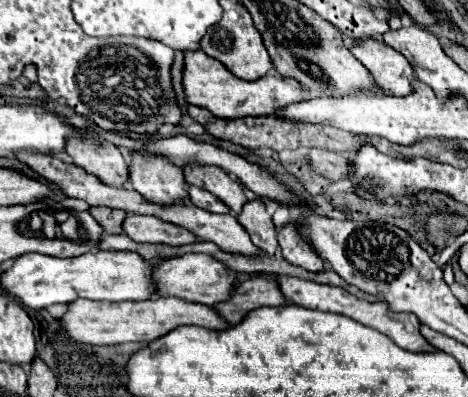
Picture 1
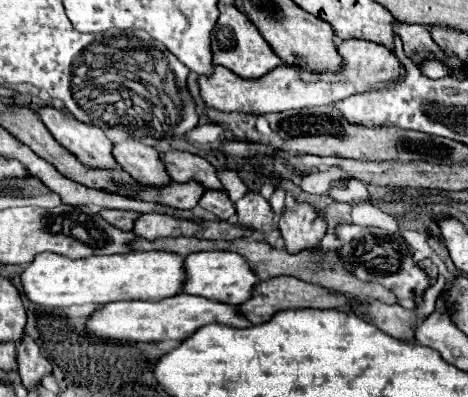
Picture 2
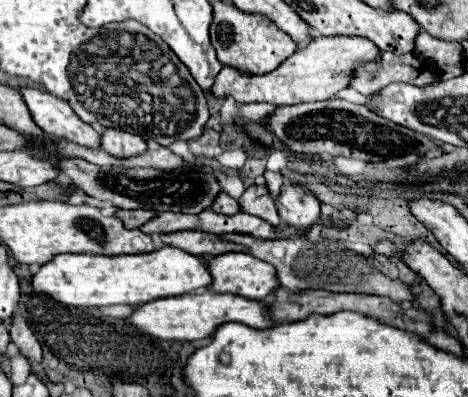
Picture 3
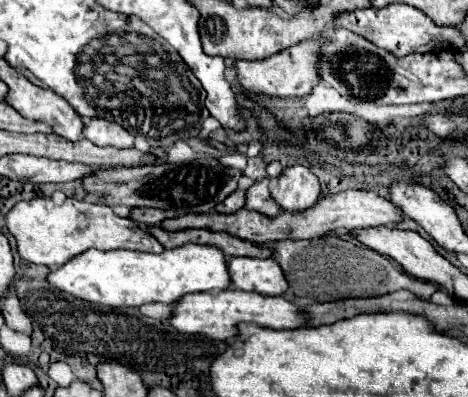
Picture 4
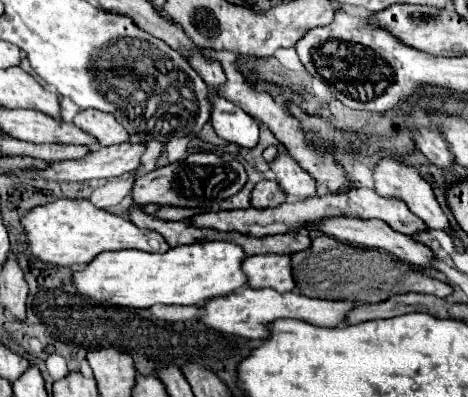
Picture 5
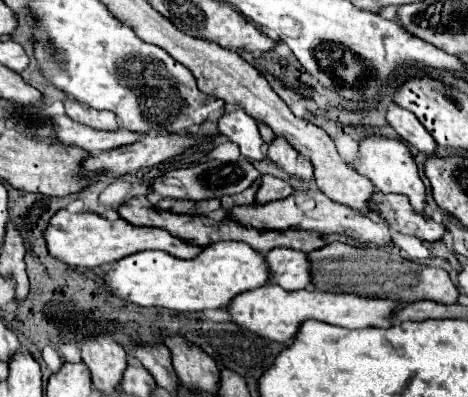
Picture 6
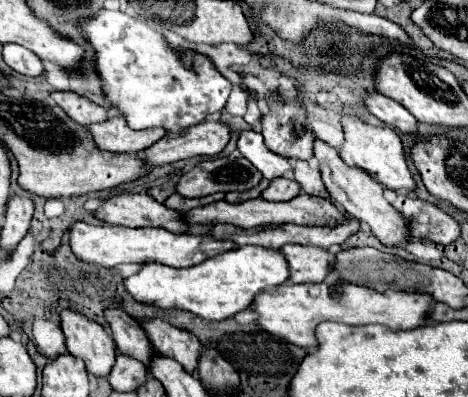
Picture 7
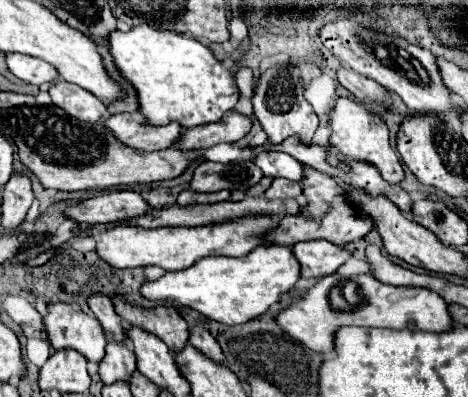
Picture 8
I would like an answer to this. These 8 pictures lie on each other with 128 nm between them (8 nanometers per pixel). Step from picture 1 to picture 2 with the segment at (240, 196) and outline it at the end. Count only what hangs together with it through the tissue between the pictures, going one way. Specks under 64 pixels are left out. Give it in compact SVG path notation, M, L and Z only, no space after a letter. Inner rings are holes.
M170 150L164 152L164 162L168 164L168 174L174 182L198 182L208 190L220 190L226 192L224 184L220 182L216 168L202 156L194 156L190 152Z

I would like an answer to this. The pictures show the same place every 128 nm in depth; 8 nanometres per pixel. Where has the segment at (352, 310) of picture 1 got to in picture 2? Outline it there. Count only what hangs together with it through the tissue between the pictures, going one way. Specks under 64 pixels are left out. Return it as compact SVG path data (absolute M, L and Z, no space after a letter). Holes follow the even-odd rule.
M438 276L436 284L428 288L428 292L424 296L424 304L418 308L412 308L412 310L406 310L400 304L388 306L378 300L358 300L358 298L354 298L356 304L352 304L352 310L362 320L376 324L388 336L402 340L402 342L416 342L416 338L414 338L416 326L418 326L418 322L426 320L434 312L436 298L442 292L444 284L446 284L446 278Z

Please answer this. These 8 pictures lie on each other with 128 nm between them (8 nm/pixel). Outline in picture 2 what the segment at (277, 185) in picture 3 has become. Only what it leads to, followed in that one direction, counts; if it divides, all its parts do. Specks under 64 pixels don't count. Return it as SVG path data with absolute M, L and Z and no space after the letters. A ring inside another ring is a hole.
M282 188L274 190L274 194L270 198L270 206L276 212L276 216L282 216L282 212L284 212L284 190Z

